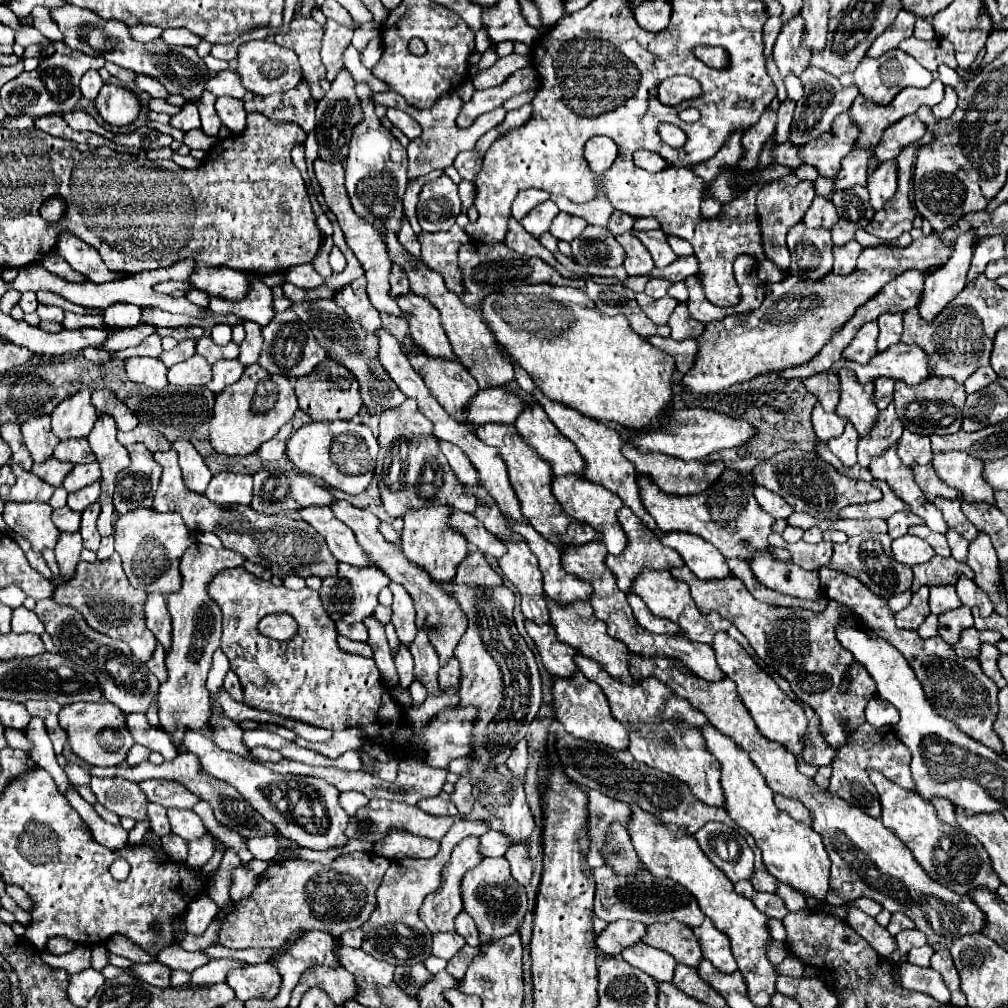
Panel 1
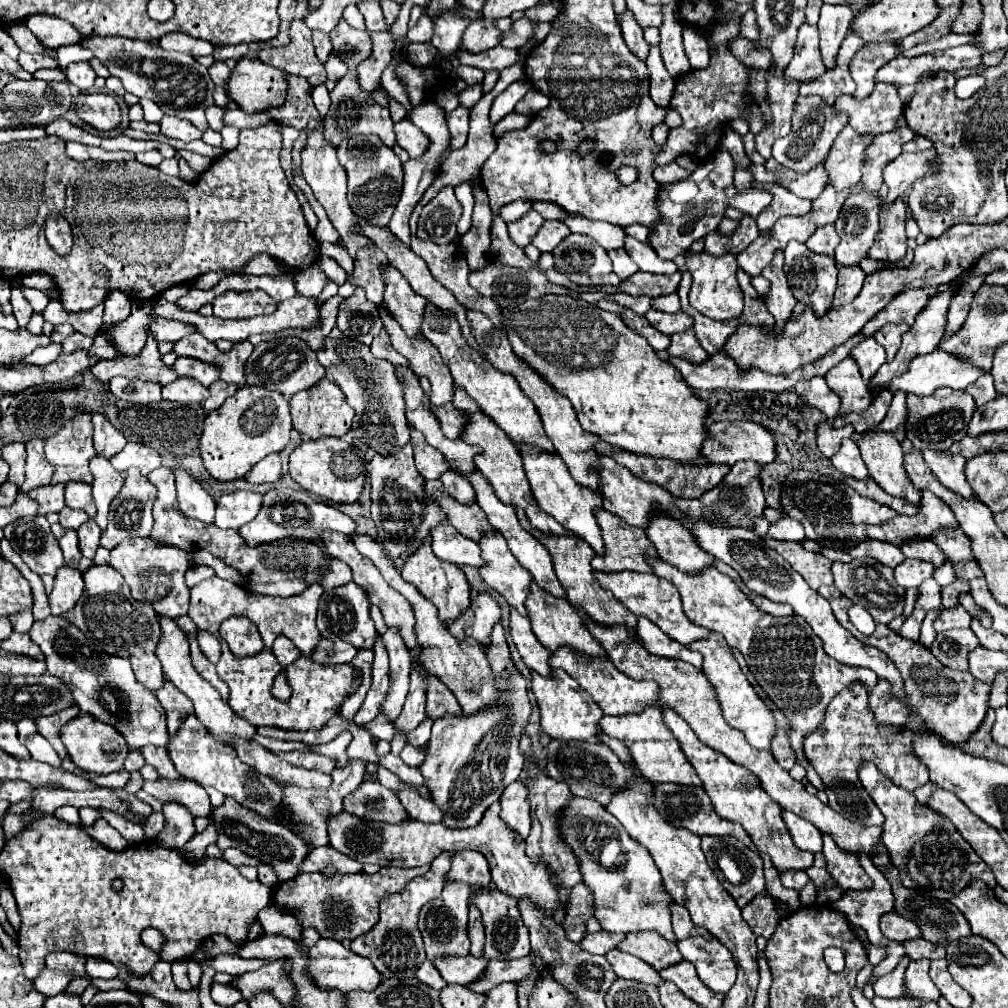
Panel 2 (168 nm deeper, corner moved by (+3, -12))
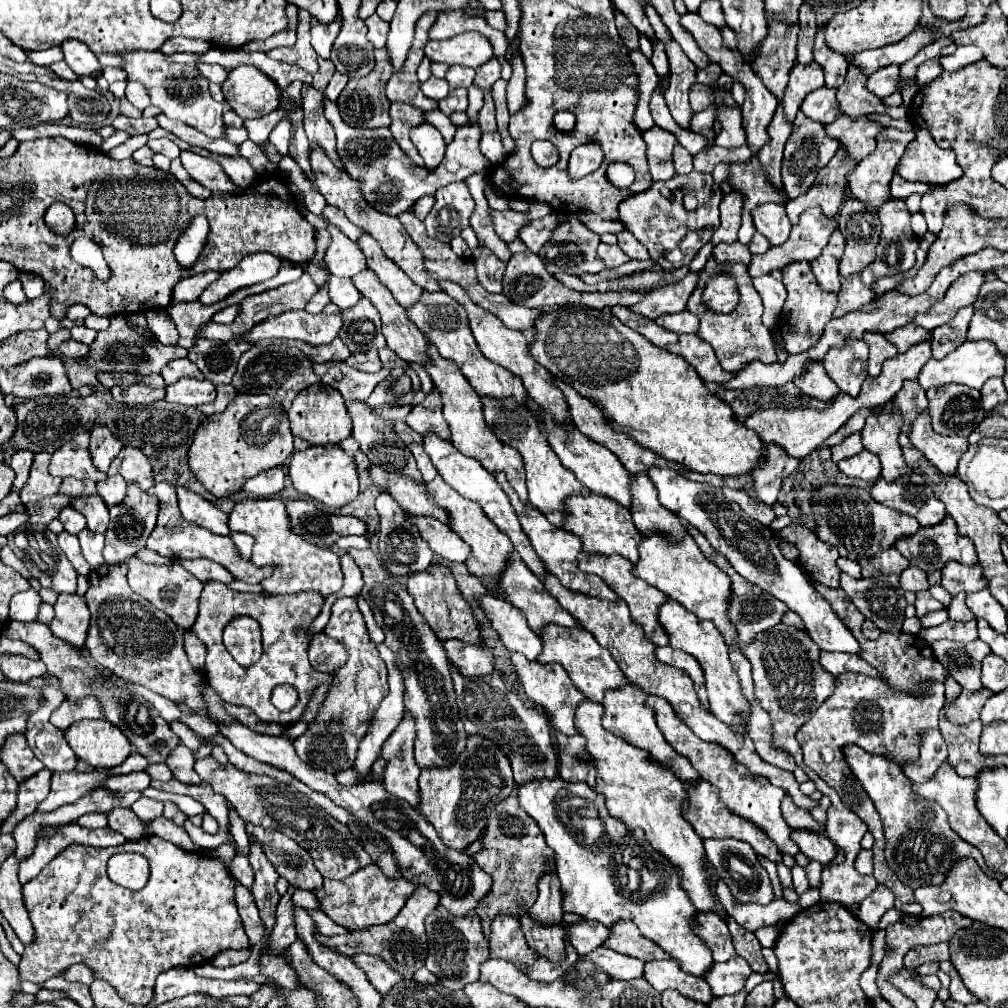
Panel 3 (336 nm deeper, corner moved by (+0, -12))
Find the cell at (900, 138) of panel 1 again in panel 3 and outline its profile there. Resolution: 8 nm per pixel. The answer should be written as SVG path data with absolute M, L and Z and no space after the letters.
M887 128L883 130L879 136L877 136L877 148L867 156L863 158L849 174L847 174L847 186L849 186L849 192L851 192L851 198L857 198L861 202L865 202L867 206L871 208L879 208L883 202L887 202L891 198L889 194L889 182L895 174L895 168L909 144L915 138L915 132L913 130L907 132L901 132L901 130L895 130L895 128Z

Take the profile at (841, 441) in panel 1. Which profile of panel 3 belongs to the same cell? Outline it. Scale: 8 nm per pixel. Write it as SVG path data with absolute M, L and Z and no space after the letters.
M863 450L861 454L857 456L851 456L847 460L841 460L839 464L839 470L845 472L847 476L853 476L853 478L861 478L861 480L869 480L869 482L875 482L879 480L881 476L881 464L879 464L879 458L867 450Z

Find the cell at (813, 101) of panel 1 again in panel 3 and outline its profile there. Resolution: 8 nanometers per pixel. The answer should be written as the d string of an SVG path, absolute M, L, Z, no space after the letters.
M803 112L797 114L795 122L793 122L793 132L785 144L785 158L783 158L783 190L787 192L787 198L793 200L795 196L801 196L803 192L807 192L811 188L811 184L815 182L817 172L827 166L827 162L831 160L831 156L835 156L839 148L839 142L829 138L825 134L825 126L819 122L813 122L811 118L803 116Z

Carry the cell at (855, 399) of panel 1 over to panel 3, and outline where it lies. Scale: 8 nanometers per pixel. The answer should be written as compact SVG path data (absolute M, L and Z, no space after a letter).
M847 340L841 348L829 348L823 366L829 378L847 394L857 396L863 380L867 378L867 342L865 340Z

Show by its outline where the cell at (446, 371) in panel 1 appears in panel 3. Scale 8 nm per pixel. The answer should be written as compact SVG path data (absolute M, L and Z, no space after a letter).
M365 268L363 272L355 274L353 278L353 284L357 286L357 290L371 300L371 304L375 304L375 308L379 310L379 316L381 316L381 322L383 322L383 336L387 340L387 346L405 362L417 362L417 364L427 364L427 340L425 336L419 332L419 328L415 328L415 324L411 324L411 320L405 316L405 308L399 306L395 302L395 298L391 296L391 292L387 288L383 288L383 284L379 284L379 278L375 276L375 272L371 272L369 268Z

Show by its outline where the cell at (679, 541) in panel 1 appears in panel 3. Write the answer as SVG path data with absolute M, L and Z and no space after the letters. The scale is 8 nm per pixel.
M647 474L631 476L631 516L633 524L643 534L659 530L671 534L673 538L681 538L685 530L677 516L659 504L655 486Z

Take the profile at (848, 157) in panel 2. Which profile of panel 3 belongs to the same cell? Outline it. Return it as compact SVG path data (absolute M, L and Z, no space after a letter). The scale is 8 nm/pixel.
M839 150L831 162L819 170L819 176L815 180L815 184L811 186L811 190L795 200L789 200L785 204L787 210L787 218L791 220L791 224L799 222L799 216L813 206L819 206L823 216L827 218L835 218L837 210L845 198L845 190L847 190L847 172L851 168L855 168L857 162L851 162L845 158L845 152Z

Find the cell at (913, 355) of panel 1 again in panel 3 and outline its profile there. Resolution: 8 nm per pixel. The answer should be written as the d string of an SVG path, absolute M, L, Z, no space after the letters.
M977 340L977 342L965 342L961 344L955 352L951 352L949 356L945 356L943 360L929 360L921 374L919 374L919 384L929 390L931 386L945 386L945 384L967 384L971 388L981 388L989 378L993 376L1003 376L1005 372L1005 356L995 350L995 344L991 344L989 340Z

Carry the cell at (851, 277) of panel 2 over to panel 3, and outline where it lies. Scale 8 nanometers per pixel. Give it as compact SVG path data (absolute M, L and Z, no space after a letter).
M851 276L851 278L841 278L841 290L837 294L839 298L839 304L833 312L835 318L839 316L845 316L847 312L853 312L853 310L859 310L861 306L873 302L877 298L877 294L873 290L869 290L859 276Z

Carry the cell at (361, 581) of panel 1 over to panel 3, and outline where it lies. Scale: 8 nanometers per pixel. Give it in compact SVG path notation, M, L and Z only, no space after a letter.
M355 598L335 600L331 620L323 632L329 638L339 640L347 648L349 658L343 668L337 668L333 672L333 682L329 684L325 702L321 704L317 718L307 726L303 736L293 740L293 746L297 750L297 756L305 764L337 774L343 768L351 768L355 762L359 740L365 736L375 708L379 708L379 702L387 694L387 668L377 652L377 646L369 638L363 614L359 612Z

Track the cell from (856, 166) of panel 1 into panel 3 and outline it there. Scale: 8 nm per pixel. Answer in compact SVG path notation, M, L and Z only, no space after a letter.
M809 208L807 212L801 214L799 224L795 224L791 228L791 236L789 236L789 240L785 244L771 246L765 254L753 256L753 262L749 266L749 276L757 278L757 276L763 276L763 274L771 274L773 270L781 270L781 268L785 268L787 264L793 264L793 262L801 262L801 260L811 262L811 260L815 260L821 254L823 246L827 246L827 240L829 240L831 232L835 228L837 228L837 220L825 218L819 208Z

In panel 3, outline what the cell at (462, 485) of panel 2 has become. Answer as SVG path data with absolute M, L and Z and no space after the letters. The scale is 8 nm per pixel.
M435 476L425 486L427 486L427 494L431 496L431 500L435 500L435 504L441 506L449 514L449 526L451 526L451 530L461 540L465 540L471 546L471 556L467 558L467 570L471 574L475 574L477 578L483 578L483 580L489 580L489 582L497 580L499 574L503 572L503 568L507 566L509 554L513 552L511 540L503 532L499 532L499 528L495 528L495 524L479 508L479 504L475 504L473 500L467 500L467 498L459 496L451 486L445 484L445 480L441 476Z

